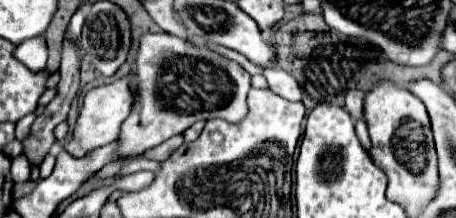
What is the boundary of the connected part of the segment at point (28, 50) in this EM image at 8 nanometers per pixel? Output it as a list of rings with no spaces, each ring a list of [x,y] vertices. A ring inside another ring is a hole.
[[[38,35],[16,47],[16,59],[22,61],[30,71],[40,71],[46,67],[46,39]]]

